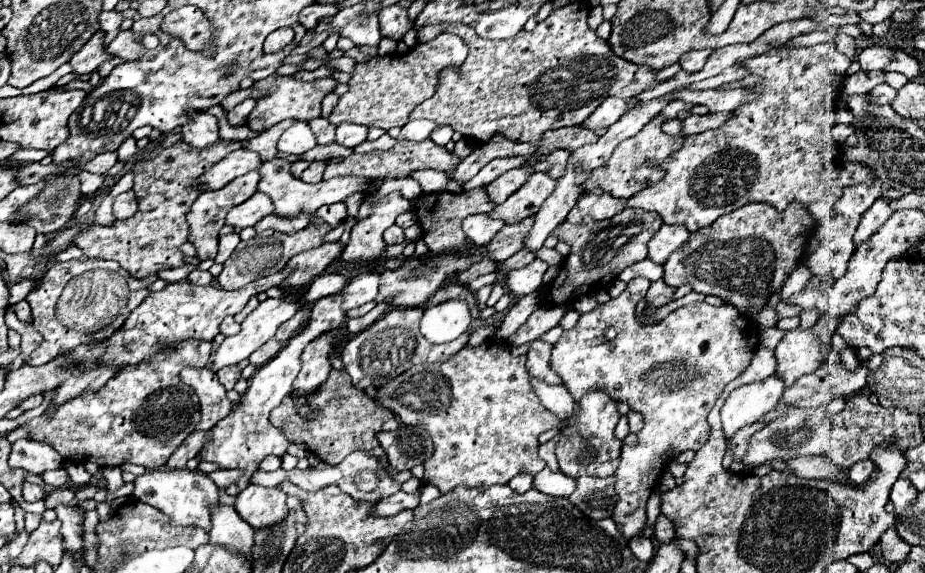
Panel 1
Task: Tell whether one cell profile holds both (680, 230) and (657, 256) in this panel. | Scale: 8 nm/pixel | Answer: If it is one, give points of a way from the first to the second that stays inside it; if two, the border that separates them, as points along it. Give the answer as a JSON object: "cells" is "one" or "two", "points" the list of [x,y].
{"cells":"one","points":[[672,245]]}

